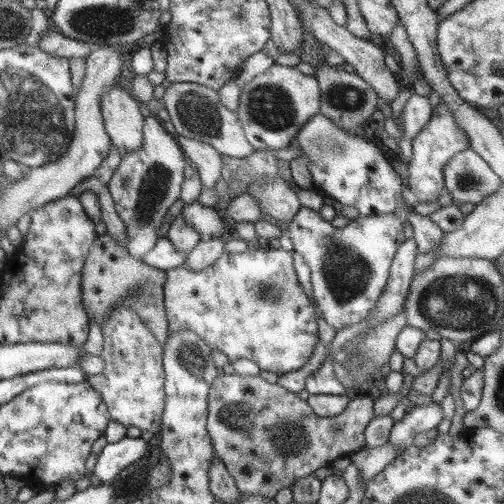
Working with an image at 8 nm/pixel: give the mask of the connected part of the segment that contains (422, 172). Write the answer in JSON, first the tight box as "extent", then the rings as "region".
{"extent":[407,102,469,202],"region":[[[446,102],[434,108],[430,120],[416,134],[412,141],[413,155],[409,162],[409,181],[407,192],[414,202],[432,202],[445,192],[444,167],[446,163],[459,152],[469,147],[469,138],[464,129],[455,121],[453,111]]]}

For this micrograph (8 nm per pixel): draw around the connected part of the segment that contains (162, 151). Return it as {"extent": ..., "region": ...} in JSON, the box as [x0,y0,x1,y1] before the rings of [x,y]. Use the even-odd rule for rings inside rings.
{"extent":[107,115,189,261],"region":[[[158,115],[146,117],[143,124],[143,143],[139,149],[128,151],[116,167],[107,187],[112,195],[116,212],[125,224],[128,244],[126,249],[140,261],[158,243],[158,230],[168,218],[168,208],[180,199],[184,169],[189,163],[178,141],[163,125]]]}

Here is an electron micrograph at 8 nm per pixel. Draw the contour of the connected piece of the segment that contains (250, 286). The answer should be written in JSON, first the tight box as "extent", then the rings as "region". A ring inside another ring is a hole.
{"extent":[164,249,321,375],"region":[[[270,249],[247,250],[242,253],[224,253],[204,270],[195,271],[178,266],[166,271],[164,298],[170,333],[191,330],[201,336],[212,348],[226,354],[230,363],[238,359],[254,361],[261,370],[277,375],[298,370],[308,362],[318,338],[316,319],[321,317],[317,305],[310,303],[294,271],[293,251]]]}

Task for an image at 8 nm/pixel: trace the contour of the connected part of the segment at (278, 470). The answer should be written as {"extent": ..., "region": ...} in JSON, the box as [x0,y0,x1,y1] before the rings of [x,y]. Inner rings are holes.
{"extent":[207,374,375,499],"region":[[[227,374],[218,375],[216,380],[212,383],[209,390],[208,397],[208,414],[207,414],[207,432],[210,436],[214,453],[218,459],[224,461],[224,466],[228,468],[228,473],[234,478],[235,484],[242,495],[260,495],[267,498],[274,499],[280,490],[290,487],[299,479],[305,478],[314,471],[322,467],[330,467],[336,459],[350,456],[351,454],[360,451],[365,447],[365,431],[368,423],[375,417],[374,412],[375,402],[372,398],[361,394],[354,400],[351,400],[344,412],[336,416],[321,417],[317,415],[306,400],[298,397],[294,392],[288,391],[286,388],[278,385],[278,383],[271,383],[264,380],[260,375],[258,376],[240,376],[240,374]]]}

